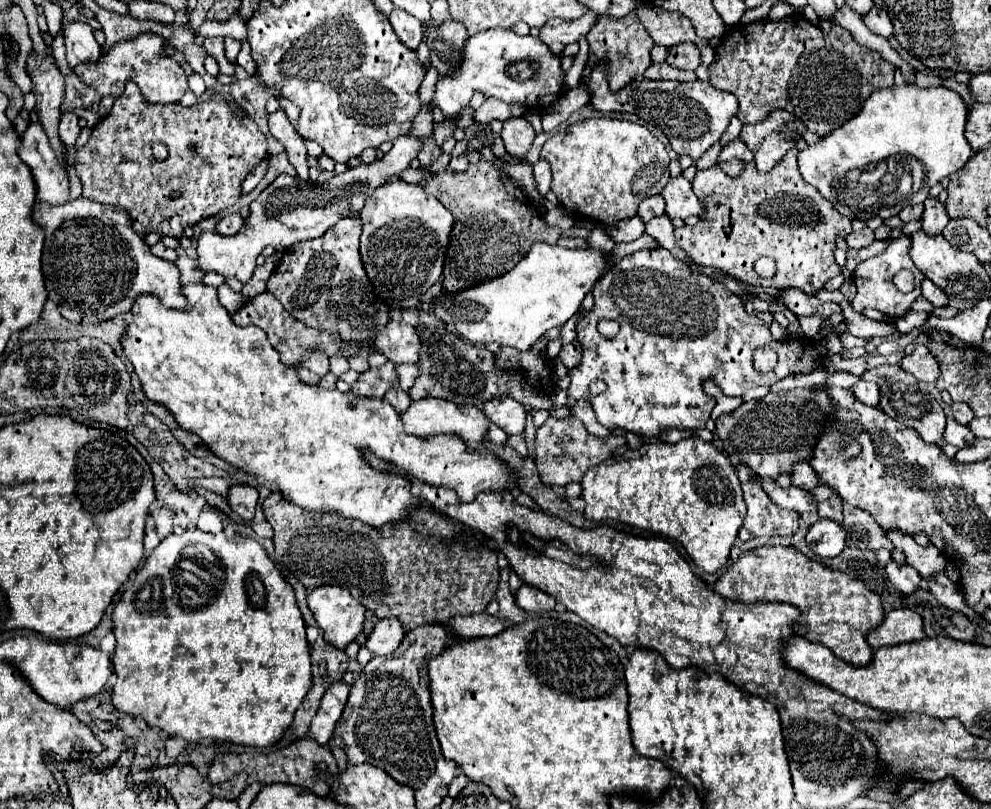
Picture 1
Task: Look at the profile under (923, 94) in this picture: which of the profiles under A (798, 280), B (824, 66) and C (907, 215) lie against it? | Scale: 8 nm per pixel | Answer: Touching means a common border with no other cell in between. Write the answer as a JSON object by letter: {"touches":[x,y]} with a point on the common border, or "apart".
{"A":{"touches":[819,190]},"B":{"touches":[858,111]},"C":{"touches":[908,205]}}

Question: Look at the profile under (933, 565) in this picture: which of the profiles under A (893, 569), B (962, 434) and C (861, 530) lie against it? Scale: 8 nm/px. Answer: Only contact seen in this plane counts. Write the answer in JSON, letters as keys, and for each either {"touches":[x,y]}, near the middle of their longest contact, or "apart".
{"A":{"touches":[916,570]},"B":"apart","C":{"touches":[890,539]}}

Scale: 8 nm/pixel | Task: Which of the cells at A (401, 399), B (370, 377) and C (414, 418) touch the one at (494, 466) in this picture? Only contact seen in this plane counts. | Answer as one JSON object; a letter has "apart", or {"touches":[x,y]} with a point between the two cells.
{"A":{"touches":[391,406]},"B":{"touches":[368,397]},"C":{"touches":[437,434]}}

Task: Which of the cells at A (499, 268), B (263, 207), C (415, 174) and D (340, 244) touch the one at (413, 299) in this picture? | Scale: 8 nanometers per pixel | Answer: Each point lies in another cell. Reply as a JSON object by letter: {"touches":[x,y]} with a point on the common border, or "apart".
{"A":{"touches":[453,228]},"B":{"touches":[374,191]},"C":{"touches":[409,182]},"D":{"touches":[367,272]}}

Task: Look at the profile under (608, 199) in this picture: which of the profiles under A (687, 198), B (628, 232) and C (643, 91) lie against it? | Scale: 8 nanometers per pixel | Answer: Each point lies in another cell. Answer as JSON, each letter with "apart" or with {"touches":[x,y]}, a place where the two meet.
{"A":{"touches":[665,185]},"B":{"touches":[621,220]},"C":{"touches":[609,114]}}

